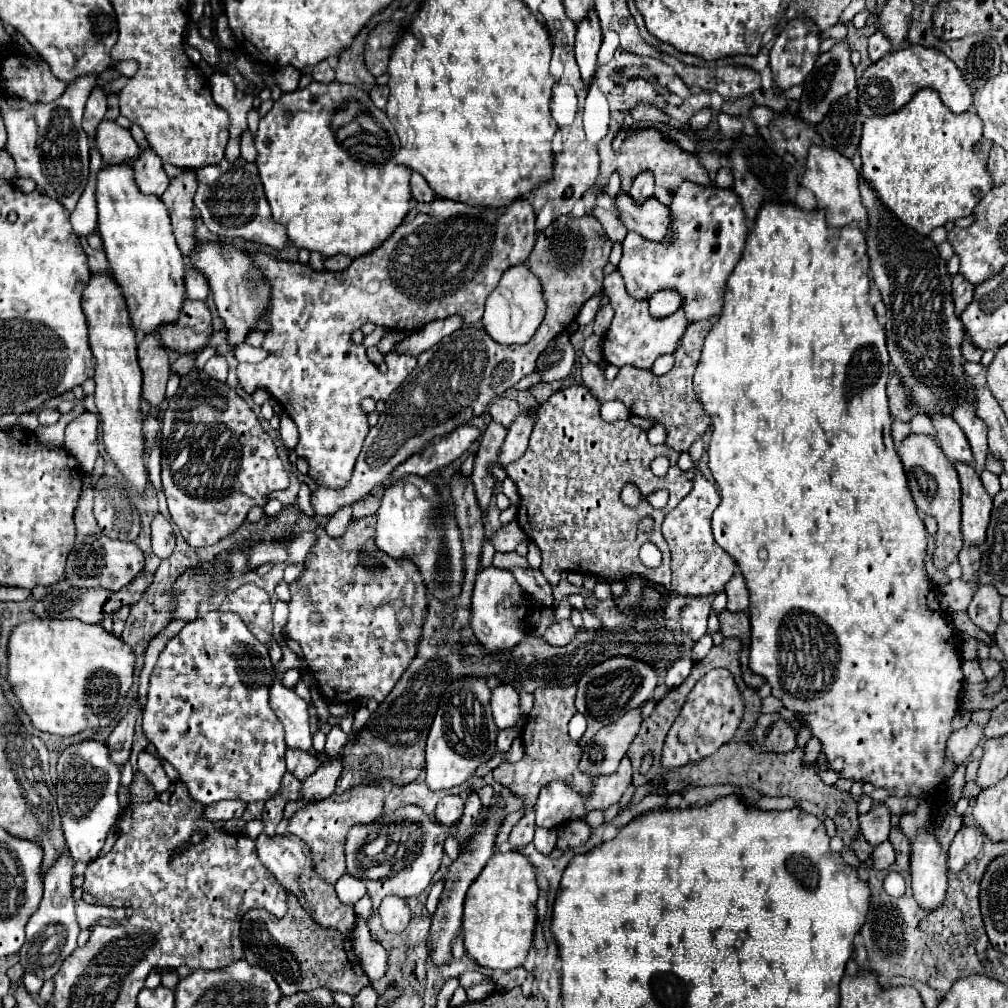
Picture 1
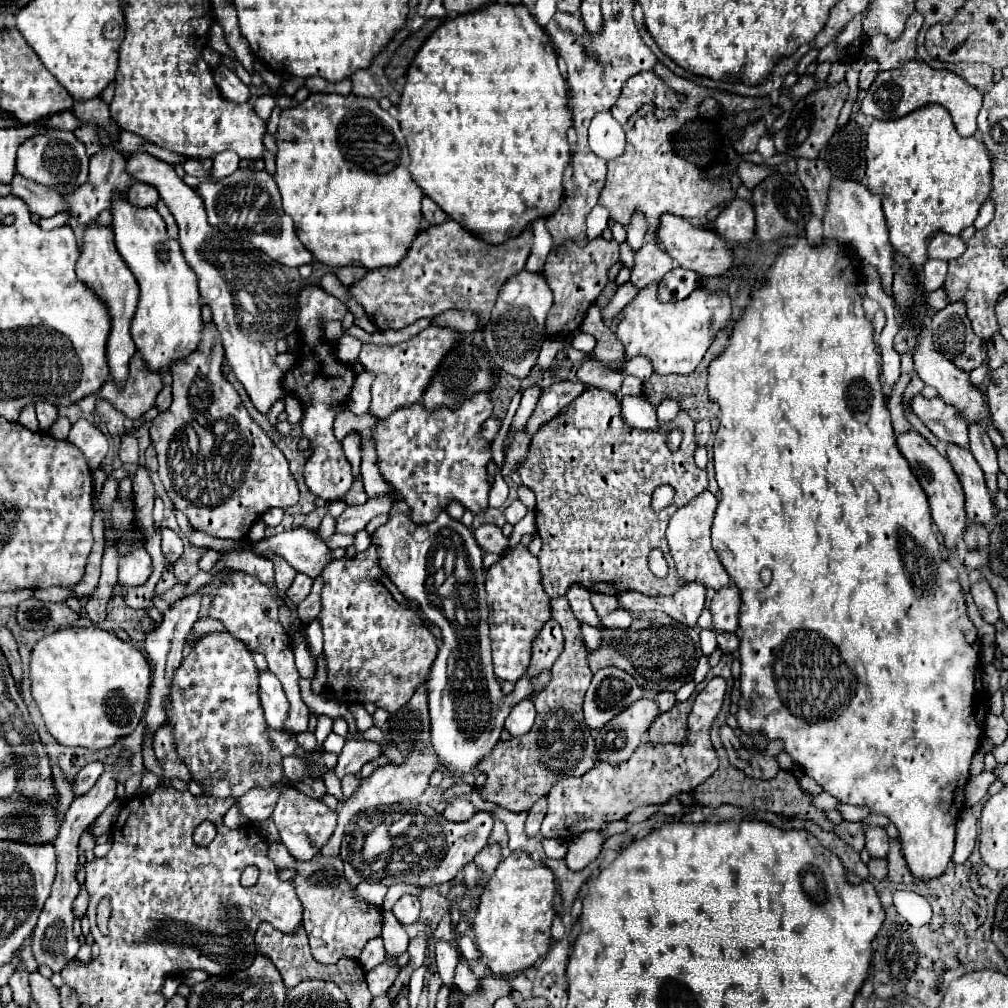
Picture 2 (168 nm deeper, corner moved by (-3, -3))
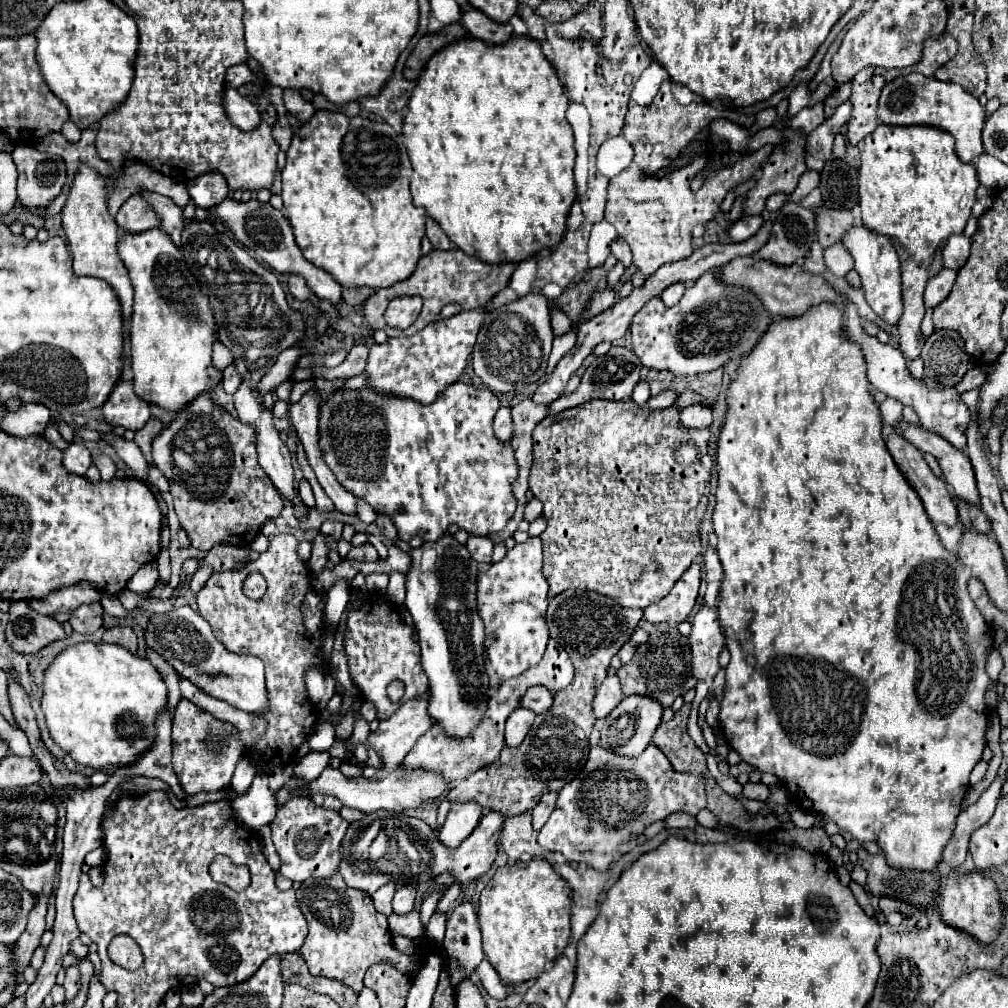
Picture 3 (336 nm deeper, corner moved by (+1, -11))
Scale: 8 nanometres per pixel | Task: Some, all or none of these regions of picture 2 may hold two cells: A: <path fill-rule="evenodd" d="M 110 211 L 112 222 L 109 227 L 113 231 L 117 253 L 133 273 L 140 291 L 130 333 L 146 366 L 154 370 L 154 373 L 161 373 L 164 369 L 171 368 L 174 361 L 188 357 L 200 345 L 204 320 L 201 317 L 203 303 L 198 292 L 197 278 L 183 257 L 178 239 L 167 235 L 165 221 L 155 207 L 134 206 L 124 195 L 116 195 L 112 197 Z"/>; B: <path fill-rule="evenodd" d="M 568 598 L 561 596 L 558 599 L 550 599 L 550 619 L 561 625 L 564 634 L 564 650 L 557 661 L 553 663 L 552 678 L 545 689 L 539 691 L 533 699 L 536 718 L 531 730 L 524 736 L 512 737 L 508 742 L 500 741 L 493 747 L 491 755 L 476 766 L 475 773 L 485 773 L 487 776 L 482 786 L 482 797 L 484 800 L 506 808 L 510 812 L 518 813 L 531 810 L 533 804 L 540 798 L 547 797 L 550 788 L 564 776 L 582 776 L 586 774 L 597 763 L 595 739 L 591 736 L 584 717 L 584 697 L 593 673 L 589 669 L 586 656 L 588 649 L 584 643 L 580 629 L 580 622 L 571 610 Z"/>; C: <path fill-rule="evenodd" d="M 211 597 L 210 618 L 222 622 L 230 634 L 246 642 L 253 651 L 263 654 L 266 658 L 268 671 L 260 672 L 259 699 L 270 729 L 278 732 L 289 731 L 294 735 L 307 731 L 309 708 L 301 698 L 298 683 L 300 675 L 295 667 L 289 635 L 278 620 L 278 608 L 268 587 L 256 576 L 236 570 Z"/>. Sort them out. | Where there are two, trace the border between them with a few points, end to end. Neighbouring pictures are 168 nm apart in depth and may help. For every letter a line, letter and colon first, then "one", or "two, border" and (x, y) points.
A: one
B: one
C: two, border (268, 671), (280, 682), (289, 705), (288, 717), (284, 722), (286, 730)

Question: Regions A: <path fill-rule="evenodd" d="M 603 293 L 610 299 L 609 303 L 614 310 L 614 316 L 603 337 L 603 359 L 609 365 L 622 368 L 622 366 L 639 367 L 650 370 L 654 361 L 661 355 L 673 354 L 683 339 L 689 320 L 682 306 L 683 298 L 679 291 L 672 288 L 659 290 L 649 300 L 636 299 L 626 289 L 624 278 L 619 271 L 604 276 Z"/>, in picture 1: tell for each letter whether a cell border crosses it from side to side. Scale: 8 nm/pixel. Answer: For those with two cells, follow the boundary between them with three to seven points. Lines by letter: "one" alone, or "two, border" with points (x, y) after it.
A: two, border (649, 300), (648, 310), (657, 317), (670, 314), (681, 306)

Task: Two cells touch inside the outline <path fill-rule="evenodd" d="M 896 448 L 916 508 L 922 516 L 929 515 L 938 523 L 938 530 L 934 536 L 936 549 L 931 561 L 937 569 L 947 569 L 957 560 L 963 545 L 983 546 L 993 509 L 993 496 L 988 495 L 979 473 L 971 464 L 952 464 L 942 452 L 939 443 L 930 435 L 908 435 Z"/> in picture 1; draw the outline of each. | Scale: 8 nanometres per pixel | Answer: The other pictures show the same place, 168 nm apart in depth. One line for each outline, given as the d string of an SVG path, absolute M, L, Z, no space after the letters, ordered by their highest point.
M908 435L896 448L916 508L922 516L929 515L938 523L938 530L934 536L936 549L931 561L937 569L947 569L954 560L957 560L959 551L965 545L961 533L961 483L955 464L946 458L939 443L930 435Z
M956 463L956 471L961 483L961 533L965 544L983 546L990 514L993 509L993 496L988 495L979 473L971 464Z

